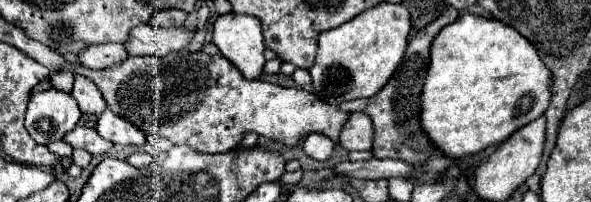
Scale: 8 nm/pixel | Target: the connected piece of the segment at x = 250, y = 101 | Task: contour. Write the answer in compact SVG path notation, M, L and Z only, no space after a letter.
M182 50L182 52L178 52L178 54L168 54L168 56L162 56L162 58L160 58L160 56L136 56L136 58L130 56L130 58L128 58L126 62L122 62L120 66L106 68L106 70L90 70L90 68L72 66L72 64L68 64L68 66L72 68L74 74L82 74L82 76L90 78L90 80L100 88L100 92L102 92L102 96L104 96L108 108L114 110L114 112L116 112L118 116L122 116L124 120L128 120L130 124L134 124L136 128L140 128L142 132L146 132L146 134L162 134L162 136L166 136L172 144L186 144L186 146L194 148L196 152L204 152L204 154L228 152L228 150L236 148L246 132L256 132L256 134L260 134L260 136L266 136L266 138L284 142L284 144L288 144L288 146L298 146L298 144L300 144L308 134L312 134L312 132L326 134L328 138L332 138L334 142L338 142L340 128L342 128L344 120L348 120L348 116L350 116L348 112L340 110L338 106L332 106L332 104L328 104L328 102L316 98L312 92L306 92L306 90L302 90L302 88L282 88L282 86L278 86L278 84L270 84L270 82L264 82L264 80L246 80L246 78L244 78L244 76L242 76L224 56L214 56L214 58L210 58L210 56L202 54L202 52L188 52L188 50Z

